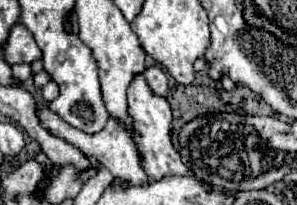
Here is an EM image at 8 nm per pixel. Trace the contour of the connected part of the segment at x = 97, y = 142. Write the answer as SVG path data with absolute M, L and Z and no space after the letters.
M47 106L41 108L41 110L37 110L37 118L39 118L39 124L41 124L45 130L49 130L49 132L55 134L57 138L63 138L65 142L73 144L73 146L79 148L87 158L95 158L95 160L97 160L99 164L103 164L115 178L119 178L119 180L123 180L123 182L127 182L127 184L133 184L133 186L143 186L143 184L147 184L147 174L145 174L145 170L141 168L139 154L137 154L137 150L135 150L129 134L127 134L113 118L109 118L107 126L105 126L101 132L97 132L97 134L87 134L87 132L83 132L83 130L75 130L75 126L63 122L63 118L59 118L59 116L57 116L55 112L51 112Z

